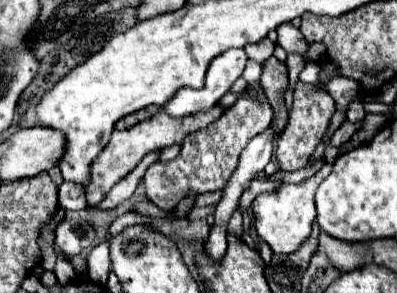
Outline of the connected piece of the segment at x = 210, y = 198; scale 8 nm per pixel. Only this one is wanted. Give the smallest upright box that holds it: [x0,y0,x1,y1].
[193,190,221,208]

